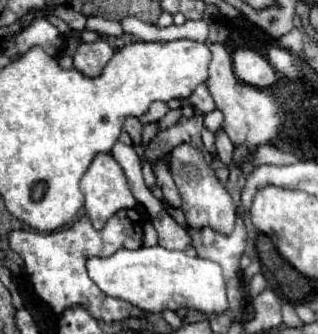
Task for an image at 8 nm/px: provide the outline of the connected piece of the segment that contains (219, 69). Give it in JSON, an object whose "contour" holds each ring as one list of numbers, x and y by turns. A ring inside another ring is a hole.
{"contour":[[210,42,208,44,212,52,210,60,210,78,206,80,206,86,216,102,216,108,224,114,224,132,234,144,244,144,250,150,254,150,258,144,274,144,280,134,280,126,284,122,284,114,278,110,278,102,274,96,270,96,266,90,242,84,234,72,232,72,232,58,226,52,222,44]]}

